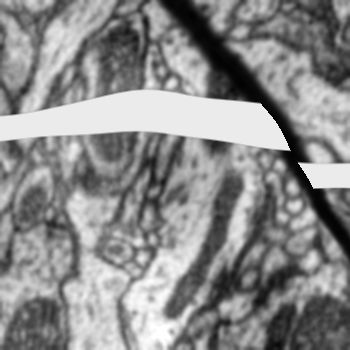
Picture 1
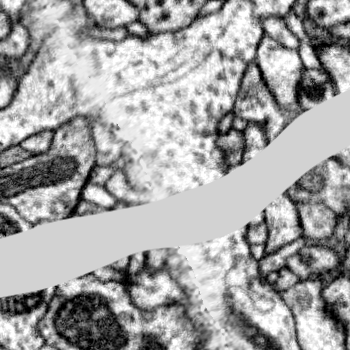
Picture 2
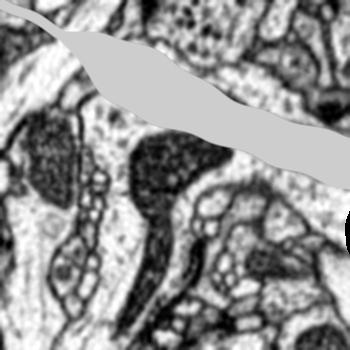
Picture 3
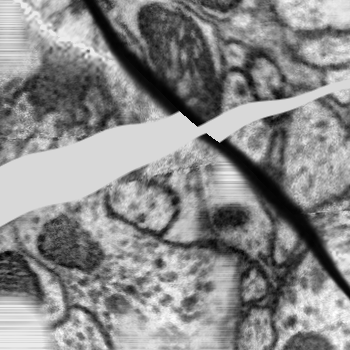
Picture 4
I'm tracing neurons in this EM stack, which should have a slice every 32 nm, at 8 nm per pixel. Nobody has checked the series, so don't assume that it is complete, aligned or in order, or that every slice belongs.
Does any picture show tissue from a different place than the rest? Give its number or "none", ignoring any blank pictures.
4

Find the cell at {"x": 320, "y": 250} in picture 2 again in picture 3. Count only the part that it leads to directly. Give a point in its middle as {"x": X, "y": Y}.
{"x": 66, "y": 277}

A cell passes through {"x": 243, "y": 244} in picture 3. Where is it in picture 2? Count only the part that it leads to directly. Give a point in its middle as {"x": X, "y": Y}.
{"x": 42, "y": 183}

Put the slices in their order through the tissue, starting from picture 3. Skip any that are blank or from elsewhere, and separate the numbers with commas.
3, 1, 2

